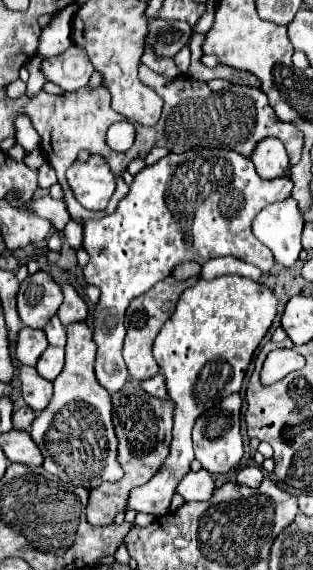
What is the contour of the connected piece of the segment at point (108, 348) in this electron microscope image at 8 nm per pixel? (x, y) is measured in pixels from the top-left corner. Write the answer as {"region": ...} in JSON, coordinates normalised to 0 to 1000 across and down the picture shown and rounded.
{"region":[[[649,263],[642,274],[623,274],[636,281],[617,291],[578,295],[578,270],[534,270],[508,284],[463,291],[425,309],[425,323],[412,340],[393,347],[393,354],[374,361],[374,368],[355,379],[329,379],[323,386],[278,386],[265,393],[265,435],[284,446],[284,463],[265,470],[265,484],[284,498],[310,502],[323,509],[323,523],[297,547],[297,596],[310,604],[310,635],[304,653],[310,667],[329,674],[348,691],[380,688],[406,670],[406,646],[387,625],[387,607],[399,593],[399,572],[393,572],[393,551],[425,523],[470,512],[482,502],[534,488],[565,463],[585,460],[636,460],[655,463],[674,453],[693,449],[757,449],[776,460],[815,463],[821,470],[853,481],[879,456],[872,446],[808,414],[802,407],[802,386],[827,375],[834,365],[847,365],[866,354],[917,351],[936,333],[930,312],[879,312],[847,316],[815,302],[815,291],[796,277],[738,267],[738,263]]]}

